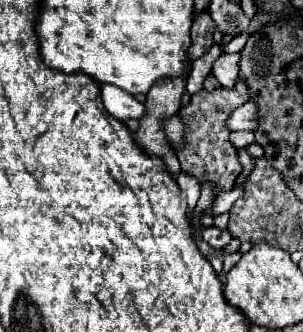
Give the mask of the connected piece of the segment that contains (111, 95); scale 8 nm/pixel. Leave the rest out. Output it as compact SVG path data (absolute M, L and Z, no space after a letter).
M101 84L101 98L111 116L117 120L131 120L131 118L143 118L145 116L145 106L135 98L125 94L125 90L109 84Z

